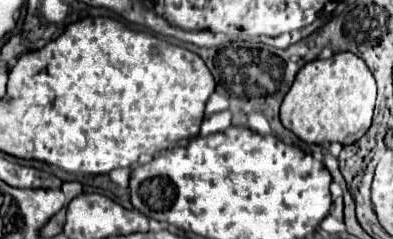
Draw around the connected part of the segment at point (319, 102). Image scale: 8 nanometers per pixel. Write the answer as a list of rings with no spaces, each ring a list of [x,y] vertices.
[[[341,53],[331,59],[311,61],[297,73],[293,87],[283,99],[281,123],[305,143],[321,145],[337,141],[341,145],[351,145],[371,127],[375,93],[375,79],[369,67],[365,67],[365,61],[357,55]]]

